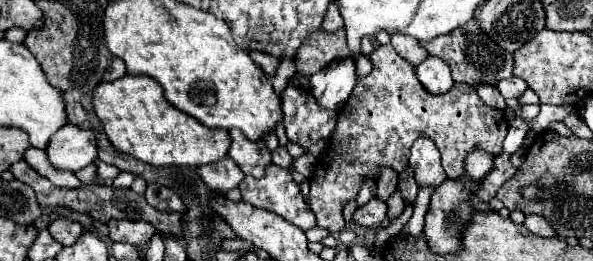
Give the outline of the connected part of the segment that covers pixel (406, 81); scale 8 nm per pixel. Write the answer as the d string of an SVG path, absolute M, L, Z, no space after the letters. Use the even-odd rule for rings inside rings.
M392 44L376 48L372 54L368 54L368 58L370 58L374 68L366 78L358 80L352 96L344 104L342 112L338 112L338 124L336 124L334 136L330 140L330 150L326 152L322 162L316 166L314 180L310 180L308 206L314 212L318 226L330 230L332 234L344 230L346 222L344 222L344 214L340 214L342 206L348 200L356 198L364 176L376 176L380 166L392 166L396 172L402 172L406 162L408 162L406 158L410 154L410 146L416 138L428 136L428 138L434 140L434 144L438 146L438 150L442 154L442 166L446 170L448 178L454 180L454 178L462 176L462 164L466 162L466 158L472 150L484 150L486 154L496 156L496 154L502 152L502 142L508 134L508 120L504 118L504 112L496 110L496 108L490 110L478 98L473 86L465 83L455 83L446 94L430 94L418 82L416 68L410 62L406 62L404 58L400 58L392 50Z

